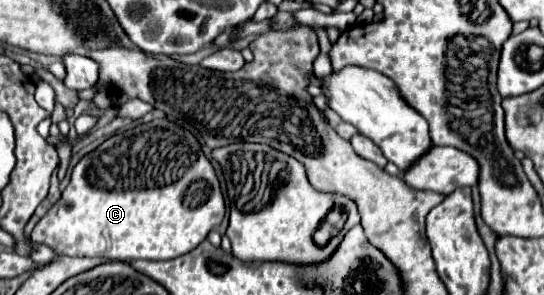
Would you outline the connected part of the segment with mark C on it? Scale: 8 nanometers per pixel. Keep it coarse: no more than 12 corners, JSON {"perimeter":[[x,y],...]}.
{"perimeter":[[164,118],[74,166],[30,240],[60,256],[172,260],[226,214]]}

